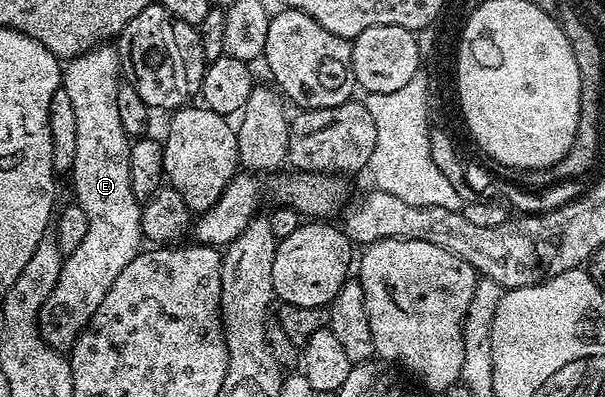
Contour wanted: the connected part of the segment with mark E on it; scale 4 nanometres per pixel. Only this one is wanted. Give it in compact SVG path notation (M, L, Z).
M112 44L97 45L85 54L80 54L77 58L71 59L62 74L62 88L70 96L70 104L74 104L74 120L78 120L78 152L74 152L74 164L70 171L70 179L72 178L72 186L76 189L75 201L84 209L88 217L88 227L86 228L86 236L82 239L82 244L78 244L78 248L74 248L74 252L65 257L64 267L60 269L60 275L50 292L50 296L46 296L46 300L40 305L40 332L48 339L49 346L53 346L55 350L61 352L71 351L76 339L87 330L88 321L94 316L94 312L98 312L98 304L102 304L106 292L110 292L110 284L114 284L114 280L118 280L118 272L122 272L122 268L126 268L126 264L130 264L130 260L136 257L138 251L141 249L140 211L142 206L136 197L136 193L132 191L132 185L130 184L130 160L128 159L130 136L124 131L124 125L118 116L118 104L116 103L116 91L118 83L121 81L119 78L120 58L116 55L116 50L112 47Z

